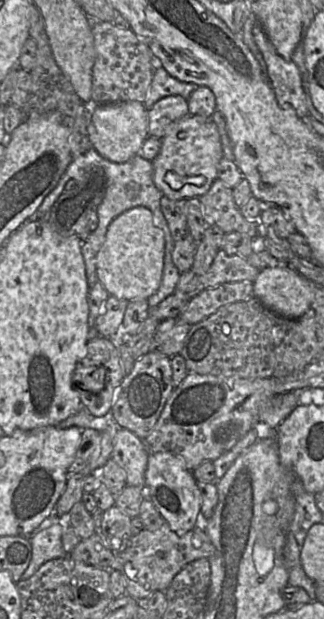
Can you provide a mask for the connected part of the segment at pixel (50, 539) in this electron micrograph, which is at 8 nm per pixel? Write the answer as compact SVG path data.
M54 511L54 514L51 517L46 519L36 531L27 537L31 544L31 560L28 567L22 574L21 578L23 580L31 577L45 562L57 558L63 558L67 555L67 553L63 550L61 541L64 522L67 522L67 520L60 520L57 516L55 516Z

